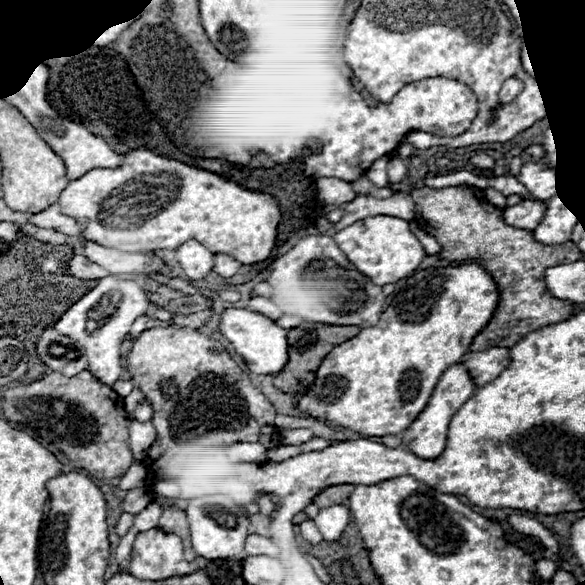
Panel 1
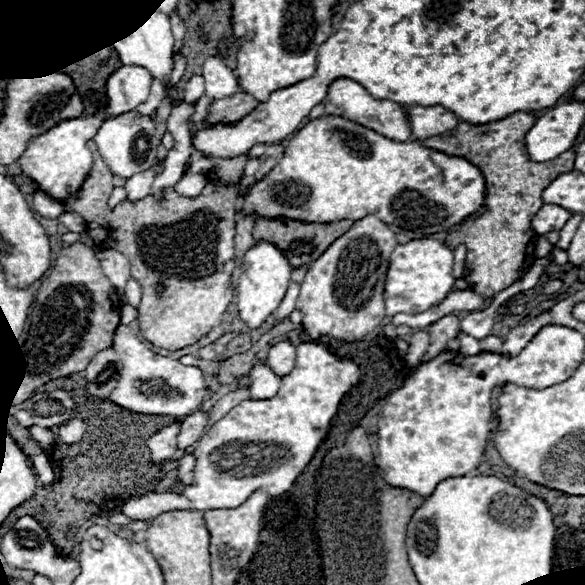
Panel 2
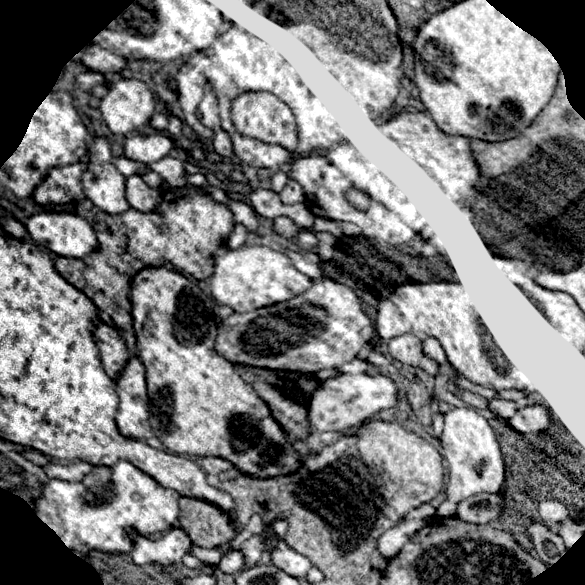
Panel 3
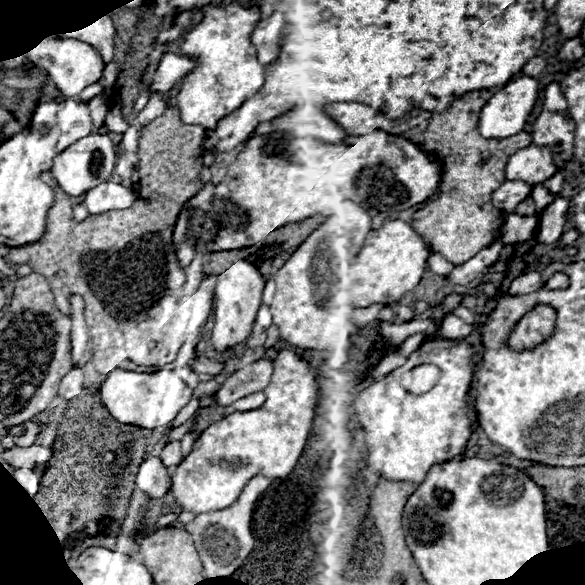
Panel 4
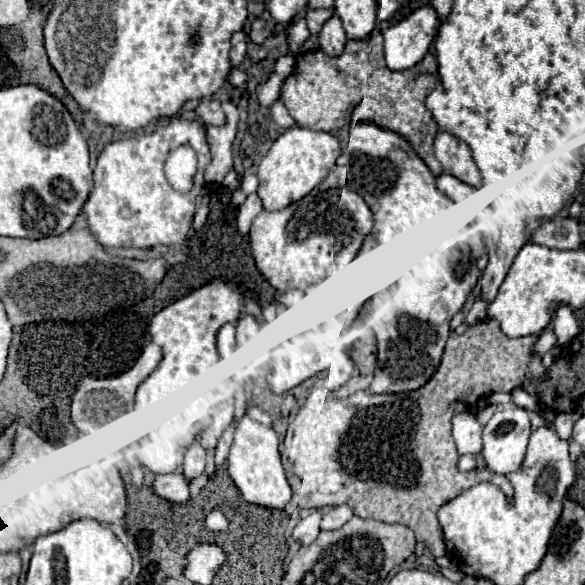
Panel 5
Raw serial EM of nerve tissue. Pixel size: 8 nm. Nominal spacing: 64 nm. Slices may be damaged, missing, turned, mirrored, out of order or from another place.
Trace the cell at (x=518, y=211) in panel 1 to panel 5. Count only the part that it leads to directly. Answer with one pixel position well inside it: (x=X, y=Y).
(x=332, y=38)

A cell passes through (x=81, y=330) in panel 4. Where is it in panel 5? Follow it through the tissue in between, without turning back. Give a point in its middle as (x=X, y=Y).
(x=335, y=518)

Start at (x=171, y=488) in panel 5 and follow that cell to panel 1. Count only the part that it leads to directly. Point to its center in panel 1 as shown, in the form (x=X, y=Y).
(x=77, y=265)

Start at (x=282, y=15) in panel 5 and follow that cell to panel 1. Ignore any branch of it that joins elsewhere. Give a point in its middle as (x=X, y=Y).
(x=541, y=181)

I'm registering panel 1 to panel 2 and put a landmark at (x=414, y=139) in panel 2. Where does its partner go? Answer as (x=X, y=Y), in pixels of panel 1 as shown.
(x=455, y=362)

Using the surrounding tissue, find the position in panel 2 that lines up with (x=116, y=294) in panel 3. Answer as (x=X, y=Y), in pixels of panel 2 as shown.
(x=468, y=154)

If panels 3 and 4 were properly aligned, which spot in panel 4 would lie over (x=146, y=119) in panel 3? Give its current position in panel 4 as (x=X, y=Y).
(x=583, y=223)

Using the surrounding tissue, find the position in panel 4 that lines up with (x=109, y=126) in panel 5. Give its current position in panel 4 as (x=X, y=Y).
(x=480, y=434)

